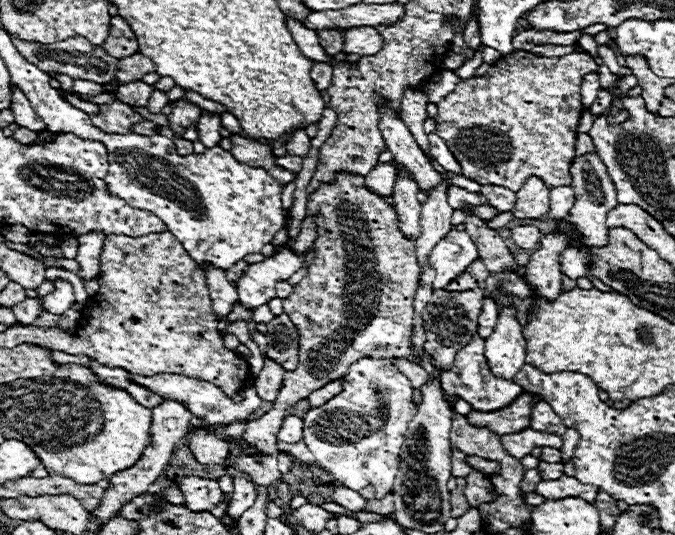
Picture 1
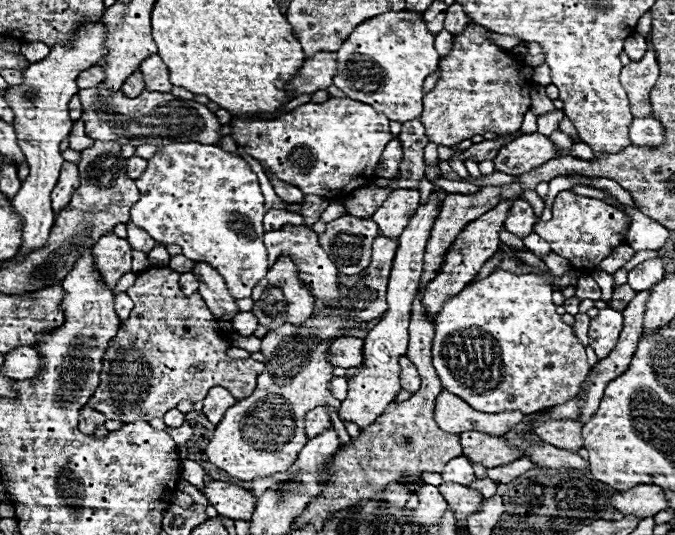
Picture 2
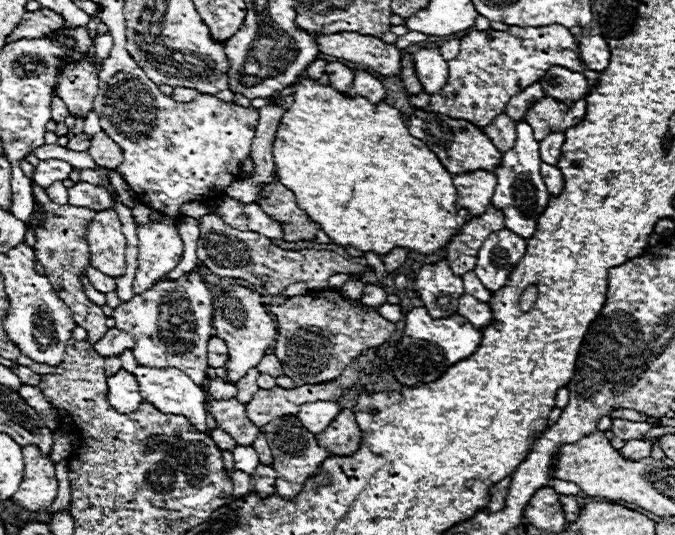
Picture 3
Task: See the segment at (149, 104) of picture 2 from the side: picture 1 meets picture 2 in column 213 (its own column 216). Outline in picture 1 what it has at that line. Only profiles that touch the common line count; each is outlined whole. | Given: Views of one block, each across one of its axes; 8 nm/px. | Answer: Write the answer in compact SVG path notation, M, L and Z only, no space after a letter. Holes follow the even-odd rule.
M202 110L200 120L196 122L196 128L198 128L198 140L200 140L206 148L212 148L214 144L218 144L218 142L222 140L222 136L220 136L222 122L220 122L220 116L214 114L214 112Z

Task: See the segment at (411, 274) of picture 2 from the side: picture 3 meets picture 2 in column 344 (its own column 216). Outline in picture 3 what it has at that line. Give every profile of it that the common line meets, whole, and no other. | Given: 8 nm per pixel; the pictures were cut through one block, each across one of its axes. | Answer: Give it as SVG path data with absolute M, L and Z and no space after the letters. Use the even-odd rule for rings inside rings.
M206 398L206 410L214 416L218 426L236 440L236 444L254 442L258 428L246 418L244 404L240 404L236 398L230 398L230 400Z

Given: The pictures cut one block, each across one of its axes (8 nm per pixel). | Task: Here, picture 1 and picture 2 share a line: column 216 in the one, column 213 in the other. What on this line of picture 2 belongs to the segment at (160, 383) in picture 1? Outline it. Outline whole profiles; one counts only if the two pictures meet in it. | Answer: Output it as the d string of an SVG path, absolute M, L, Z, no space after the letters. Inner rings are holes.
M214 386L210 388L206 400L204 400L204 408L202 412L208 416L208 420L212 424L218 424L226 412L226 408L234 406L238 400L234 400L234 396L230 396L230 392L222 386Z

